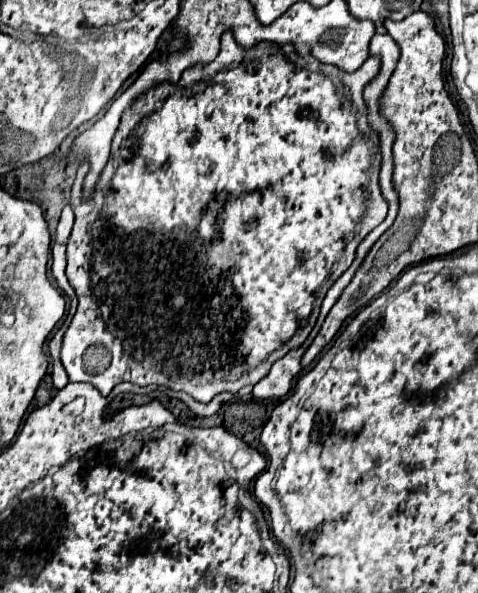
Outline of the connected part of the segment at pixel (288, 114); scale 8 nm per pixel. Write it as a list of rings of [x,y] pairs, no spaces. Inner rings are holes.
[[[228,30],[228,32],[224,32],[222,34],[222,40],[220,40],[222,44],[220,44],[220,54],[214,58],[214,62],[212,64],[208,64],[208,68],[206,70],[220,70],[220,74],[216,74],[216,78],[200,78],[200,82],[192,82],[192,86],[184,86],[184,90],[176,90],[176,94],[170,94],[166,100],[164,100],[164,106],[160,108],[160,110],[156,110],[158,106],[160,106],[160,84],[156,84],[156,86],[152,86],[152,90],[146,90],[146,94],[140,94],[140,98],[136,98],[136,102],[132,102],[132,106],[122,114],[122,120],[120,120],[120,126],[118,126],[118,130],[116,130],[116,136],[114,136],[114,142],[112,142],[112,156],[110,156],[110,160],[106,162],[106,166],[104,166],[104,170],[102,170],[102,174],[100,174],[100,178],[98,178],[98,182],[96,182],[96,188],[94,188],[94,192],[92,192],[92,196],[88,198],[88,200],[84,200],[84,196],[82,196],[82,182],[84,182],[84,176],[86,176],[86,168],[90,168],[90,164],[88,162],[82,162],[80,166],[78,166],[78,172],[76,172],[76,182],[74,182],[74,186],[72,186],[72,194],[70,194],[70,206],[72,206],[72,210],[74,210],[74,214],[76,214],[76,222],[74,222],[74,228],[72,228],[72,234],[70,234],[70,240],[68,240],[68,266],[66,266],[66,276],[68,276],[68,282],[70,282],[70,286],[76,290],[76,296],[78,296],[78,310],[76,310],[76,314],[74,314],[74,318],[72,318],[72,324],[68,326],[68,330],[64,332],[64,338],[62,338],[62,350],[60,350],[60,360],[62,360],[62,364],[64,364],[64,368],[66,368],[66,372],[68,372],[68,376],[70,376],[70,382],[88,382],[88,384],[94,384],[98,390],[100,390],[100,394],[102,396],[108,396],[110,394],[110,390],[116,386],[116,384],[120,384],[120,378],[124,378],[126,380],[126,368],[128,368],[128,362],[130,362],[130,354],[122,348],[122,344],[120,342],[124,342],[124,346],[128,346],[128,350],[132,350],[132,354],[134,354],[134,358],[148,358],[148,362],[152,362],[150,366],[154,368],[154,370],[160,370],[160,378],[164,378],[164,382],[176,382],[176,380],[192,380],[194,384],[208,384],[208,382],[224,382],[224,384],[220,384],[218,388],[220,388],[220,392],[236,392],[236,390],[240,390],[242,386],[246,386],[246,384],[256,384],[256,382],[260,382],[268,372],[252,372],[256,366],[260,366],[260,362],[264,362],[264,360],[268,360],[268,356],[274,352],[274,350],[278,350],[284,342],[288,342],[292,336],[294,336],[294,332],[298,330],[298,328],[302,328],[302,326],[306,326],[308,324],[308,316],[310,316],[310,312],[312,312],[312,304],[314,304],[314,300],[316,300],[316,294],[318,294],[318,288],[322,286],[322,282],[326,280],[326,276],[330,274],[330,270],[332,270],[332,266],[338,262],[338,258],[340,258],[340,254],[344,252],[344,242],[358,230],[358,226],[362,224],[362,218],[364,218],[364,210],[366,210],[366,202],[368,202],[368,166],[370,166],[370,162],[372,162],[372,154],[370,154],[370,150],[368,150],[368,144],[366,144],[366,140],[364,140],[364,136],[362,136],[362,132],[358,130],[358,108],[354,106],[354,100],[352,100],[352,93],[349,92],[348,87],[342,82],[341,80],[332,80],[330,76],[326,76],[324,74],[324,70],[308,70],[308,68],[300,68],[300,66],[296,66],[288,56],[286,56],[286,52],[296,52],[292,46],[288,46],[288,44],[284,44],[284,46],[276,46],[276,44],[268,44],[268,48],[264,48],[262,44],[258,44],[256,48],[252,48],[252,52],[246,56],[246,60],[242,60],[242,64],[240,64],[240,50],[242,48],[238,48],[236,46],[236,42],[234,42],[234,38],[232,38],[232,32]],[[118,150],[120,150],[120,164],[118,164],[118,168],[116,168],[116,174],[114,174],[114,156],[118,154]],[[92,218],[96,218],[96,222],[92,224],[92,248],[94,248],[94,260],[92,260],[92,292],[94,292],[94,298],[96,298],[96,302],[94,302],[94,298],[92,298],[92,292],[90,292],[90,258],[92,258],[92,254],[90,254],[90,220]],[[96,304],[100,306],[100,318],[112,318],[112,322],[116,322],[116,338],[120,338],[120,342],[112,336],[112,334],[108,334],[106,330],[96,330]]]

